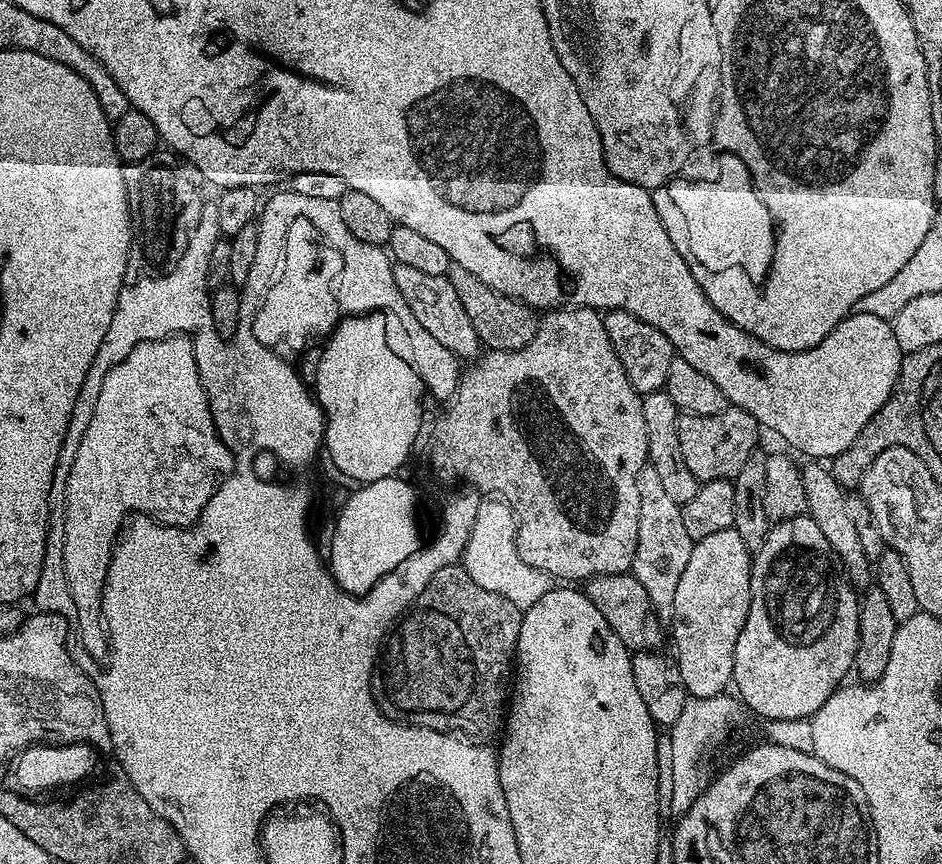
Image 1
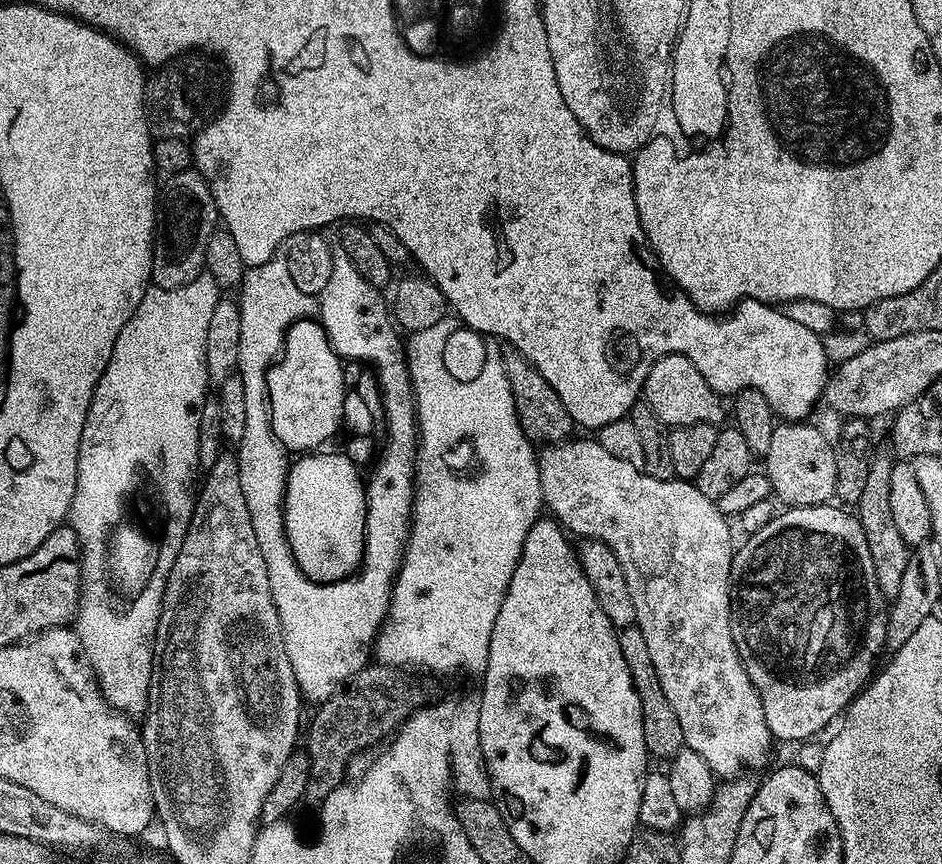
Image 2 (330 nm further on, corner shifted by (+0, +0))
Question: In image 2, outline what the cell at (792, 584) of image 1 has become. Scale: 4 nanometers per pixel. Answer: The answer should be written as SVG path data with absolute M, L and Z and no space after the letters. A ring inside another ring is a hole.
M831 503L806 504L792 506L781 511L762 530L751 533L744 545L735 549L732 558L733 573L738 574L738 583L732 589L732 637L744 663L750 682L758 690L762 698L762 710L766 714L766 726L773 737L780 740L808 740L816 736L832 719L843 717L848 711L848 705L860 695L862 689L869 683L876 659L880 651L885 651L886 626L888 625L888 608L886 597L880 593L874 558L870 558L870 546L866 542L866 534L862 530L859 519L851 511L843 512L840 508L832 508Z

